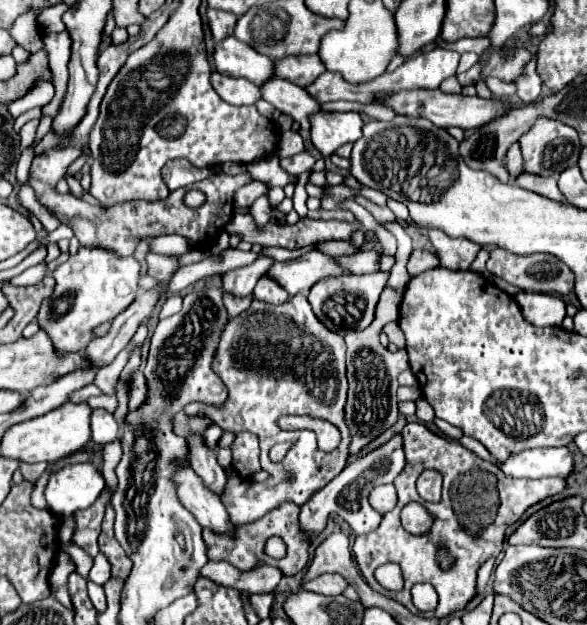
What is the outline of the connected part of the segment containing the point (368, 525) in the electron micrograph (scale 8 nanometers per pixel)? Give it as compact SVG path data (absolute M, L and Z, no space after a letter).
M394 436L390 442L386 442L384 446L376 448L376 450L372 450L364 458L352 460L328 486L324 486L320 492L316 492L308 500L308 504L304 504L300 508L298 522L300 522L300 528L304 528L304 532L308 534L308 540L312 542L324 530L328 514L334 512L334 510L344 520L348 520L354 534L376 530L382 516L368 504L368 492L370 492L370 488L374 488L378 484L394 482L394 478L400 474L402 468L404 468L404 452L402 452L402 438L400 436Z

